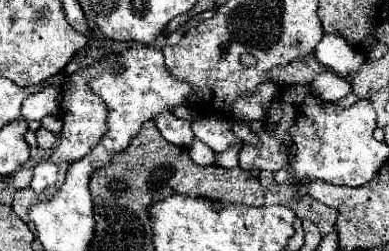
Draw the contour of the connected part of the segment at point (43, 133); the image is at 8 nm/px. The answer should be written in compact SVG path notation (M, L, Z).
M39 128L35 134L37 134L37 144L39 144L39 148L53 148L53 146L55 146L57 136L55 136L53 132L49 132L49 130L45 130L45 128Z

